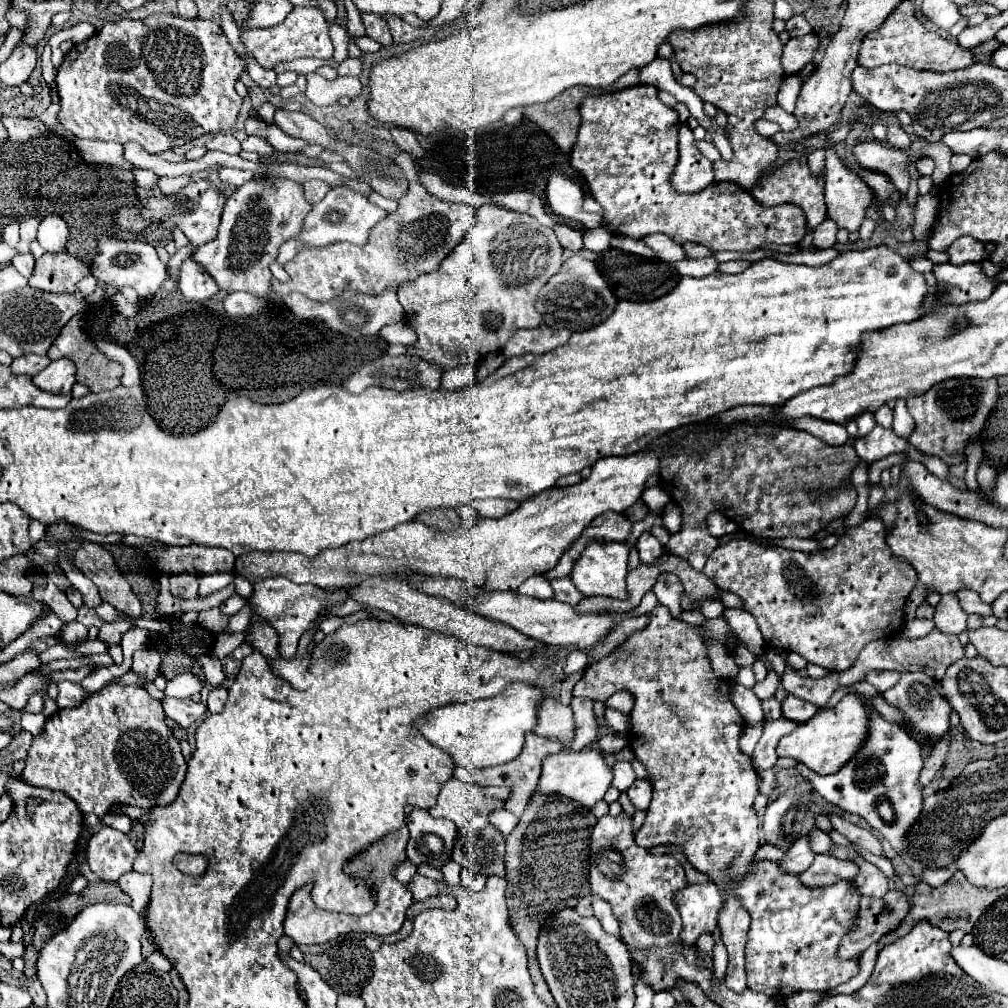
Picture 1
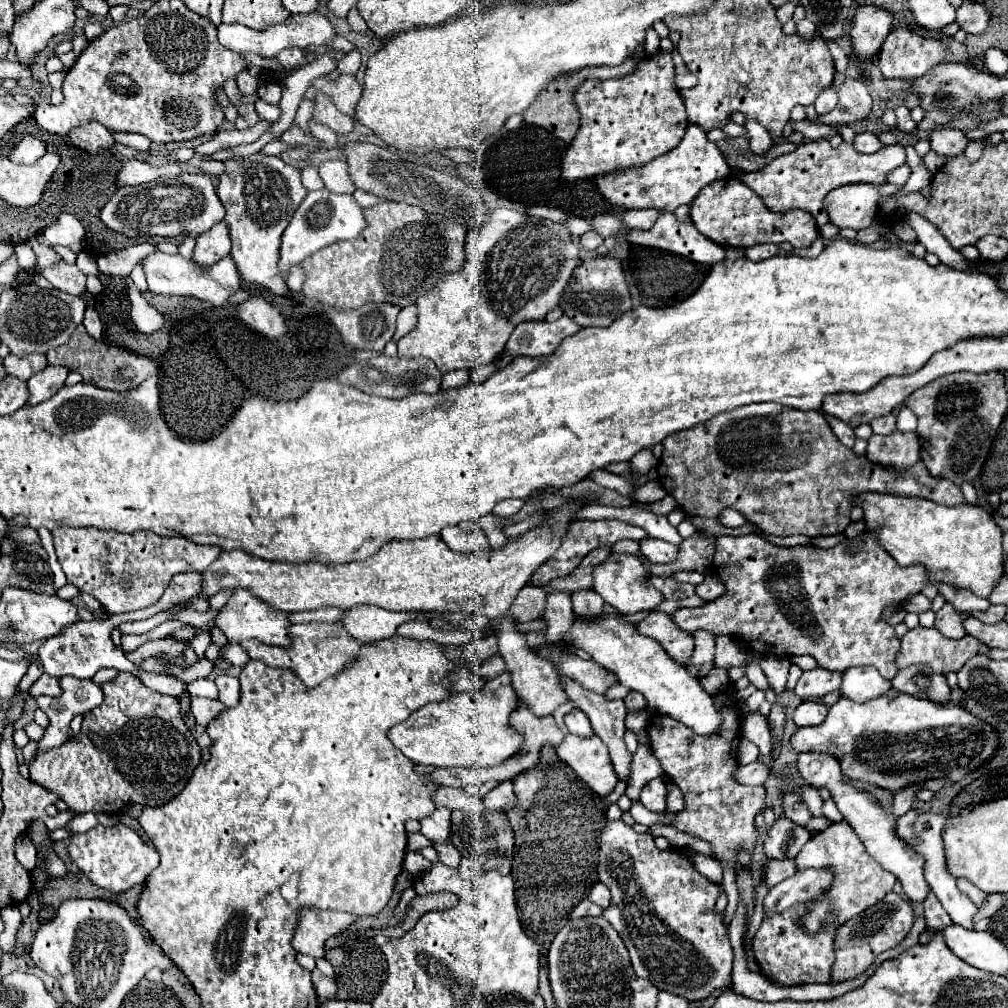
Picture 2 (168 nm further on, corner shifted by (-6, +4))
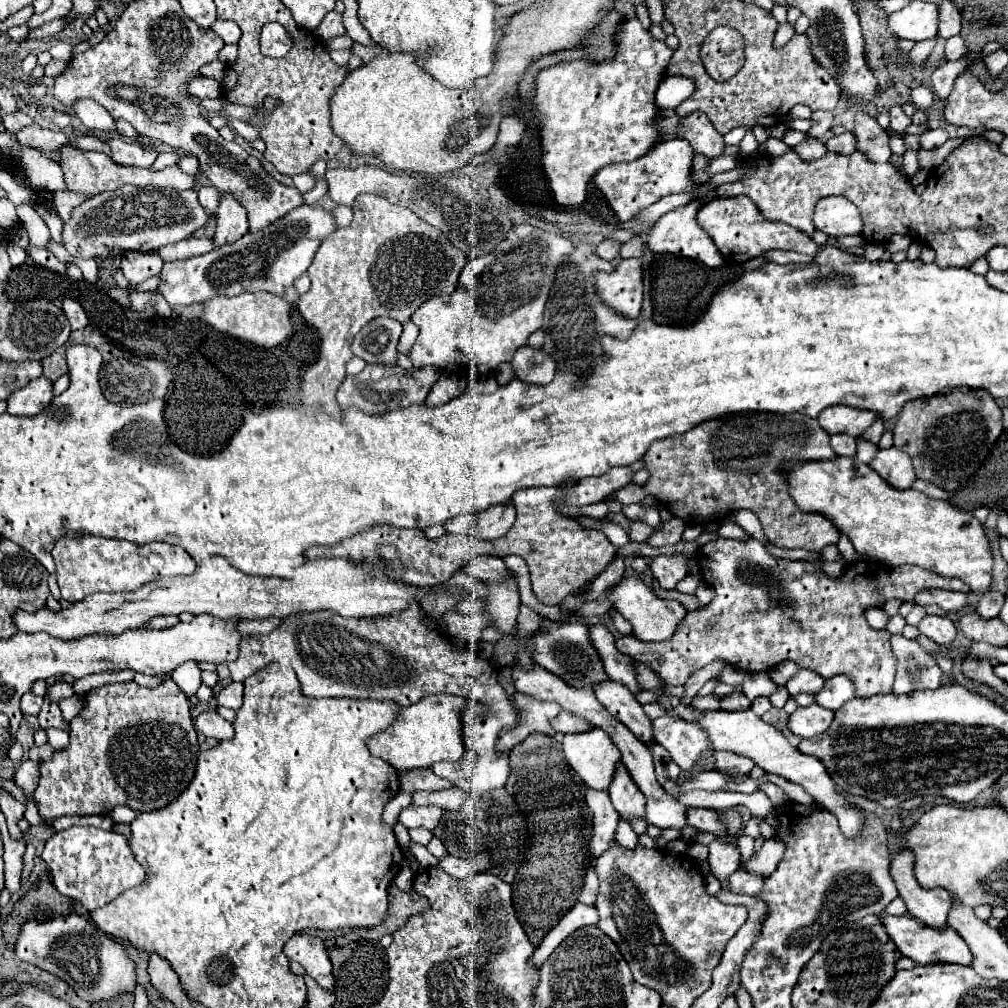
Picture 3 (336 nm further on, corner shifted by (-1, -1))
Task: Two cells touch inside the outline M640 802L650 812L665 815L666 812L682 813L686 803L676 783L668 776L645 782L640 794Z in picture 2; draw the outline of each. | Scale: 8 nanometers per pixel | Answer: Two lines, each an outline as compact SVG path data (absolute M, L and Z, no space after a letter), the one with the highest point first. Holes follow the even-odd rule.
M662 776L662 781L665 783L668 791L668 805L666 812L670 813L682 813L685 811L686 803L683 798L683 794L676 783L672 781L668 776Z
M662 778L645 782L640 794L640 802L650 812L665 815L668 805L668 791Z

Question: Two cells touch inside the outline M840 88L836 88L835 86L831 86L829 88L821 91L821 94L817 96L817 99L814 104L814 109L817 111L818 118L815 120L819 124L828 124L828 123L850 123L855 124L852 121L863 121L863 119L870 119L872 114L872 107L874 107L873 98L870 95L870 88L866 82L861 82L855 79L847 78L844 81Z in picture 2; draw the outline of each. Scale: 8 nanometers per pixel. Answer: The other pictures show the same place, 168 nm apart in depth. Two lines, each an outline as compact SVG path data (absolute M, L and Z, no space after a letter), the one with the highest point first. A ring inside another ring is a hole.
M847 78L844 81L840 88L838 88L838 102L837 105L835 106L835 109L833 111L826 113L823 116L818 116L816 122L819 124L828 124L828 123L850 123L850 124L855 124L852 121L863 121L863 119L870 119L871 114L872 114L872 107L874 107L874 102L873 98L870 95L870 88L869 85L866 84L866 82L861 82L855 79Z
M831 86L821 91L817 96L814 104L814 109L817 111L818 116L823 116L835 109L838 102L838 88Z

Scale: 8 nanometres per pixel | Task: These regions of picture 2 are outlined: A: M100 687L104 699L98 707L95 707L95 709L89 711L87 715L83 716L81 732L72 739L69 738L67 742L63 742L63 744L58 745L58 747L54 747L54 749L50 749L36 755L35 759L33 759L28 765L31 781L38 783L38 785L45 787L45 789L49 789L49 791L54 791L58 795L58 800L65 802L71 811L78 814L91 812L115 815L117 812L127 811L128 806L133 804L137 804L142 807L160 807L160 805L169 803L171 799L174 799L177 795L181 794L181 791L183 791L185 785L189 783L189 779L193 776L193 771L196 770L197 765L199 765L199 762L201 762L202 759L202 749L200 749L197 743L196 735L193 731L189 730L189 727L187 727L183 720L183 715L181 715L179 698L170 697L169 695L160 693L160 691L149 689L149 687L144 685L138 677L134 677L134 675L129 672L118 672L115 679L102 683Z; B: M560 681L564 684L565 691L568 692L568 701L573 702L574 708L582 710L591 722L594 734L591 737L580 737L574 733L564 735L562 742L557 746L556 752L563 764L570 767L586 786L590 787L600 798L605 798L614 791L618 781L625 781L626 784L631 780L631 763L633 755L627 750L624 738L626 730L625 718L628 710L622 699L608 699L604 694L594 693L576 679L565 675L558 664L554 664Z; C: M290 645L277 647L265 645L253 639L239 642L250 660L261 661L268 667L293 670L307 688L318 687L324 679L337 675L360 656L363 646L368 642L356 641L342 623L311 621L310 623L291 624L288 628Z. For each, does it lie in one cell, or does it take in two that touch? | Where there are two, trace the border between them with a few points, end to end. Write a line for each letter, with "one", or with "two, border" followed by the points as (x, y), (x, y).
A: one
B: two, border (594, 734), (607, 747), (614, 772), (620, 779)
C: one

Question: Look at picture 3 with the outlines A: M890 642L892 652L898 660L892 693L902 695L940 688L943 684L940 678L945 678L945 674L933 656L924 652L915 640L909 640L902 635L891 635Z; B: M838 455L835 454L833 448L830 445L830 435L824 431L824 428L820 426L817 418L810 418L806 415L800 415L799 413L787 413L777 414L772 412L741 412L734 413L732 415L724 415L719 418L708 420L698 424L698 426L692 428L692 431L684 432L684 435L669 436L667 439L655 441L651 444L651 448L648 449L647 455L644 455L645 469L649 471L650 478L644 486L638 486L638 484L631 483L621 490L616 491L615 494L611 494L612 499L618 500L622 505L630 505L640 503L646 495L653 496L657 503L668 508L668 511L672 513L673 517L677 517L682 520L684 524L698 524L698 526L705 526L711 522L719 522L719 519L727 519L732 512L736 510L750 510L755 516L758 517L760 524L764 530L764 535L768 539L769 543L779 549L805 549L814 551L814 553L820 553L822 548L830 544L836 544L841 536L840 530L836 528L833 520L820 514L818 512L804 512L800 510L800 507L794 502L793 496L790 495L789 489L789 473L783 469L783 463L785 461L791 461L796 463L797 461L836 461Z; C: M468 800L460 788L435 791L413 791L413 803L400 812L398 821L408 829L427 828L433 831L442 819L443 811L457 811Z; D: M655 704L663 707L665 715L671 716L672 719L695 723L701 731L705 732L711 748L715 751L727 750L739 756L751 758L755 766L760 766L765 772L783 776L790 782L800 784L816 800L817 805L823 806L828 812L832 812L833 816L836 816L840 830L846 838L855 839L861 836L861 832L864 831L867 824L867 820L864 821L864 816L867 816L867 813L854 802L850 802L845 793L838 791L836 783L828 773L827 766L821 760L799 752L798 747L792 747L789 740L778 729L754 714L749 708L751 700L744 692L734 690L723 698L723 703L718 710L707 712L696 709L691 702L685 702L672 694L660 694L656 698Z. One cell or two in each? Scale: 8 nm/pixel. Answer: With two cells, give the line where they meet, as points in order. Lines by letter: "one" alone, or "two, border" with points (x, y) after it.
A: one
B: one
C: two, border (413, 804), (436, 805), (443, 810)
D: two, border (748, 708), (743, 710), (718, 709)

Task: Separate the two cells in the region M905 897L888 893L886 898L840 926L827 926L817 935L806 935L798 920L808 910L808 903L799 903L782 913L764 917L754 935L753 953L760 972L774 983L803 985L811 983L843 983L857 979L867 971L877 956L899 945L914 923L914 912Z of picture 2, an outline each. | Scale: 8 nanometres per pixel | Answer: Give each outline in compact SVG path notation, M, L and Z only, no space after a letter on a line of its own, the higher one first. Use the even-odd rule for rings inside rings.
M891 892L880 903L838 926L834 937L835 962L831 966L831 983L857 979L873 965L877 956L897 947L913 926L915 917L911 906L905 897Z
M799 903L782 913L764 917L761 927L754 935L753 953L760 972L774 983L803 985L831 983L831 966L835 962L834 937L838 926L827 926L817 935L806 935L798 920L808 910L808 903Z

